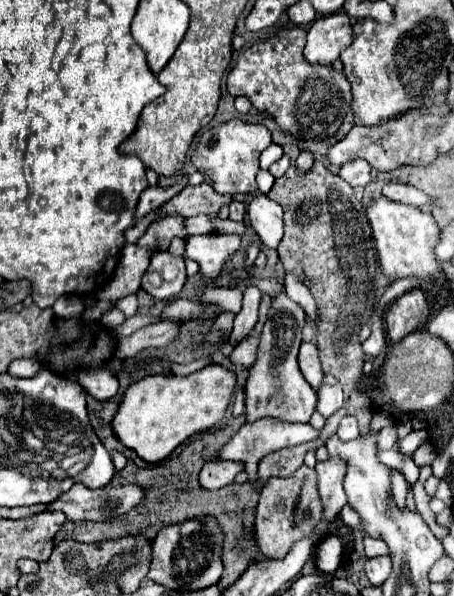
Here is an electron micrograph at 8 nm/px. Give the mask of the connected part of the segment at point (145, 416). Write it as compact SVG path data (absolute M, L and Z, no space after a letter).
M215 363L185 377L147 375L127 389L113 419L113 431L123 445L133 449L143 461L157 463L191 435L217 425L229 407L233 391L235 373Z

